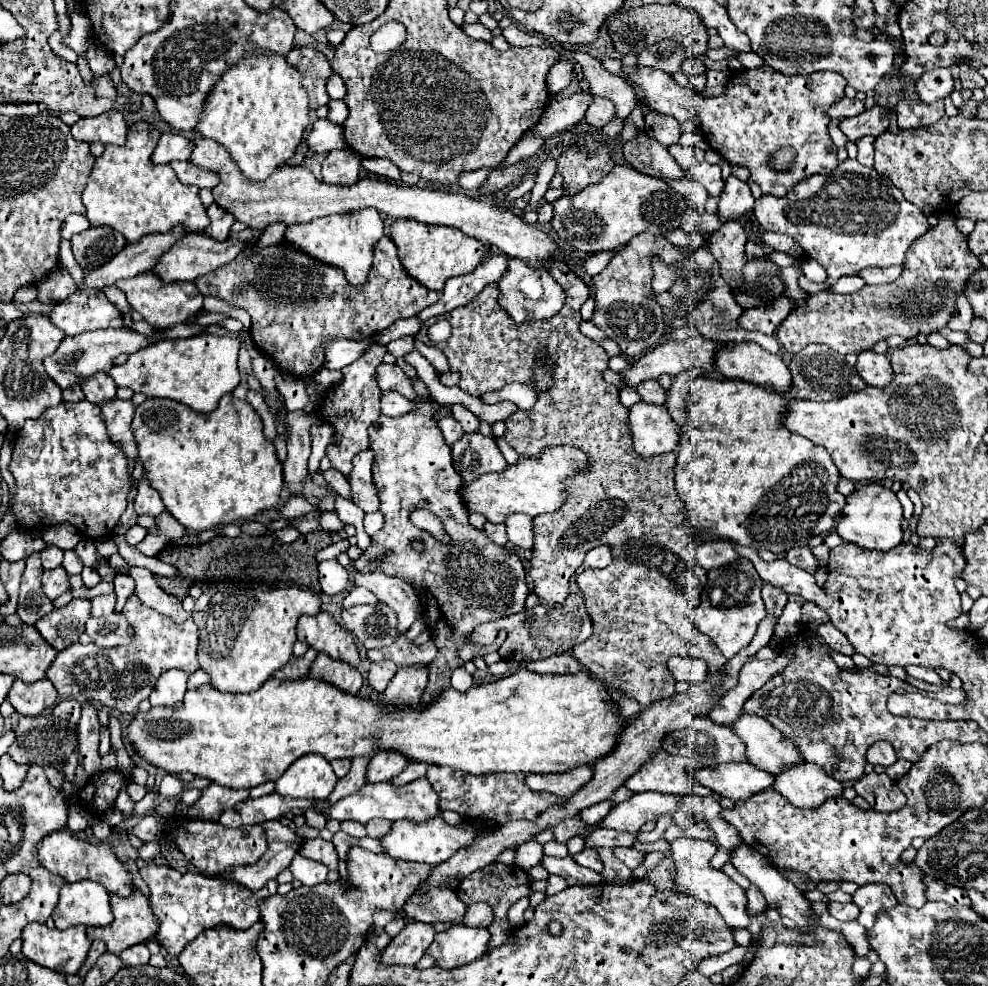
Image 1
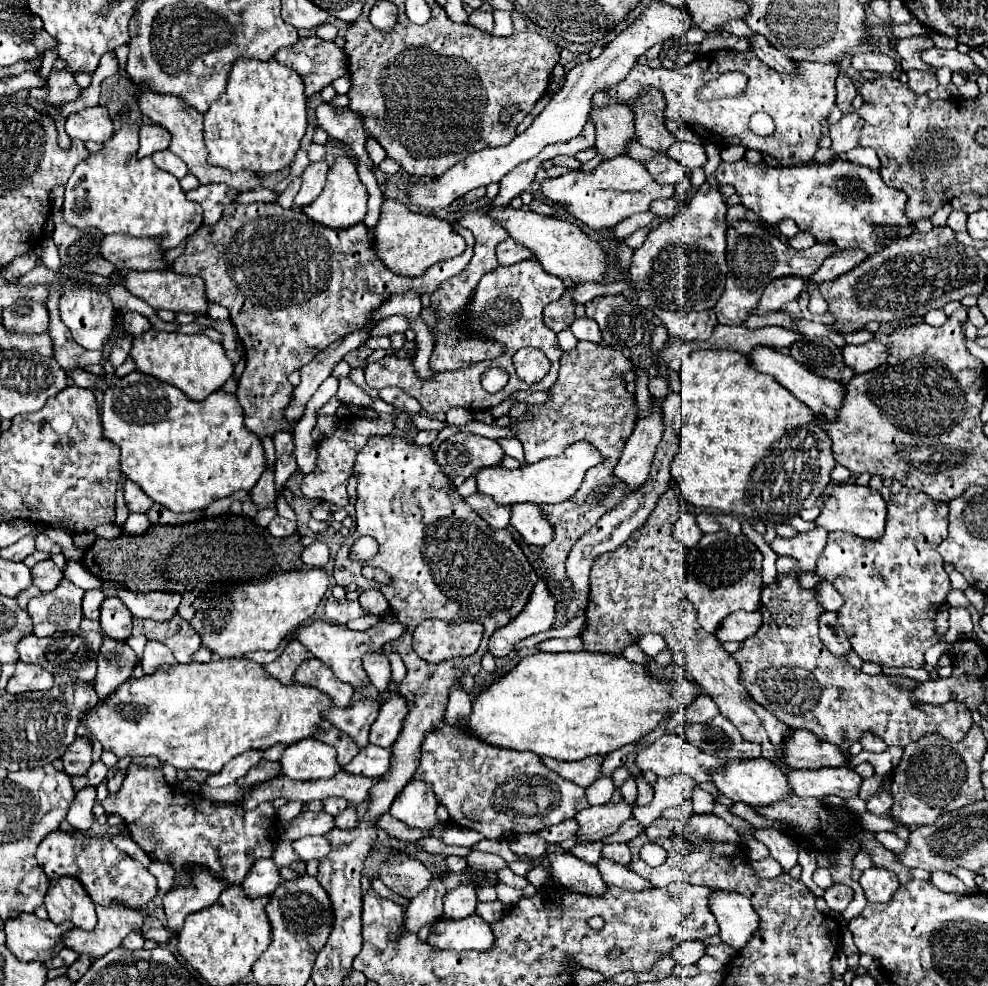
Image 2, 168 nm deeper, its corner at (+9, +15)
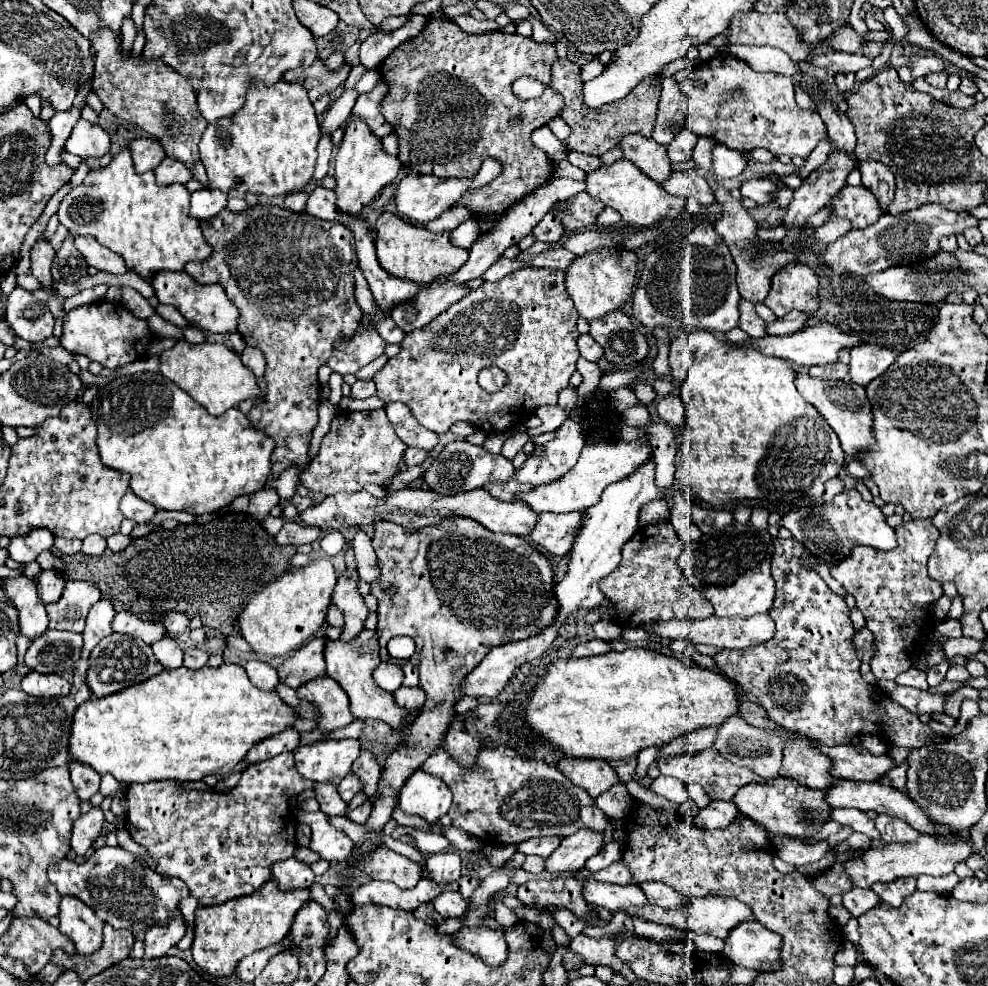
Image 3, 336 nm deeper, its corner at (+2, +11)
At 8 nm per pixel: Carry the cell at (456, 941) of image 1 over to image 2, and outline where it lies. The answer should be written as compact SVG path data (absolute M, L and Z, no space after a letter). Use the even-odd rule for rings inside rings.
M477 914L463 920L437 920L431 928L427 942L435 948L445 950L479 950L487 952L493 948L495 936L491 926Z

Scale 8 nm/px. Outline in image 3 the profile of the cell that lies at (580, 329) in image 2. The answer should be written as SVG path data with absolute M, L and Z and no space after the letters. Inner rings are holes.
M582 334L578 338L578 348L580 348L580 356L590 362L598 362L602 358L602 348L590 334Z

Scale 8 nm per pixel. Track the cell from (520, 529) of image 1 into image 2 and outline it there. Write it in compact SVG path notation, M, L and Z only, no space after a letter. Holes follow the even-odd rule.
M513 504L511 526L523 536L527 544L541 546L553 540L553 526L545 520L539 504Z

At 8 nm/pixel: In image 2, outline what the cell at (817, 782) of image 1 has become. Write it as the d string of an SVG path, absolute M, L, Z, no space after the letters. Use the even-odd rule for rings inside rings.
M821 768L821 770L787 770L793 794L807 798L839 796L843 800L857 798L863 778L851 768Z

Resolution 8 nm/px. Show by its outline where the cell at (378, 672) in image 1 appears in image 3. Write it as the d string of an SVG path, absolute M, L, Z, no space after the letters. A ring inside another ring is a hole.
M382 662L376 670L374 670L374 680L376 684L386 690L386 692L394 692L396 688L402 686L402 678L404 672L400 666L394 666L392 662Z

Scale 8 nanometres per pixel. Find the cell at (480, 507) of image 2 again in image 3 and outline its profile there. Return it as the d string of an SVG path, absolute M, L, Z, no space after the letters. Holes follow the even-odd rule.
M412 488L396 490L384 498L376 498L376 496L368 494L366 490L354 492L354 494L340 492L340 494L324 498L320 504L304 510L300 516L308 526L318 526L322 530L342 530L348 526L372 524L378 520L388 520L388 522L400 524L408 530L422 530L426 526L438 524L446 516L468 516L492 532L508 532L508 534L516 534L522 538L526 538L530 534L532 524L536 522L536 512L532 512L528 508L528 504L518 502L518 500L504 502L504 500L490 496L484 490L470 490L470 492L446 496L446 494L432 492L432 490L412 490Z

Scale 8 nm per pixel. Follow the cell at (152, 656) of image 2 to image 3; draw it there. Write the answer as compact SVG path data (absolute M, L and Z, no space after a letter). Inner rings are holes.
M162 638L162 640L152 644L152 650L154 650L156 660L164 668L180 668L182 666L182 648L180 648L180 644L176 640Z

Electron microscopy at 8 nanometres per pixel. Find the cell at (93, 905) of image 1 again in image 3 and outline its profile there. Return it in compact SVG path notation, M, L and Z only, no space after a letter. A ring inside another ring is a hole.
M62 896L60 900L60 932L70 936L78 954L92 954L102 944L104 922L76 896Z

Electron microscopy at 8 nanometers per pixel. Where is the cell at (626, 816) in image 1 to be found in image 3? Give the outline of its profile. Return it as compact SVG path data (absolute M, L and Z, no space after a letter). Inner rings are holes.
M580 828L576 834L562 840L562 844L554 850L546 860L548 872L578 872L584 868L584 862L598 854L604 844L604 832L596 832L592 828Z

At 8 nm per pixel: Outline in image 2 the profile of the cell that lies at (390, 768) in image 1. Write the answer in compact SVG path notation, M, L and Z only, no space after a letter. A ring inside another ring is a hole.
M383 692L383 702L379 708L379 716L371 726L369 742L381 748L389 748L403 728L403 720L407 714L407 700L397 692Z

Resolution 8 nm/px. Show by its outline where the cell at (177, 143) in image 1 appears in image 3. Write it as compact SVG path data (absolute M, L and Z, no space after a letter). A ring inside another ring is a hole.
M136 138L128 144L128 148L132 152L134 168L138 174L154 170L166 158L166 152L156 138Z

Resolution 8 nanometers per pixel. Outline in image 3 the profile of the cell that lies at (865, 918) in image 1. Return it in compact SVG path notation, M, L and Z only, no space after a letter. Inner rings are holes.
M900 878L900 880L886 882L886 884L876 882L872 890L878 894L880 902L898 908L906 896L916 892L916 878Z

